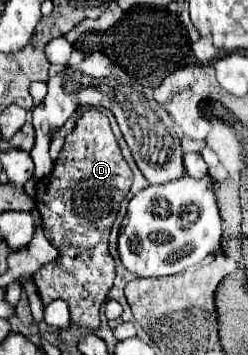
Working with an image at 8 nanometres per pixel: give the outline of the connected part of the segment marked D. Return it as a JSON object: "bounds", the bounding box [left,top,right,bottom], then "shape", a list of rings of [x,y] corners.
{"bounds":[34,108,132,326],"shape":[[[96,108],[76,116],[76,126],[66,136],[52,172],[36,184],[36,210],[42,218],[44,236],[58,250],[58,256],[34,274],[34,282],[44,304],[56,298],[68,304],[70,318],[76,326],[100,326],[98,312],[116,274],[114,260],[108,252],[108,236],[130,184],[132,172],[120,154],[110,122]]]}

